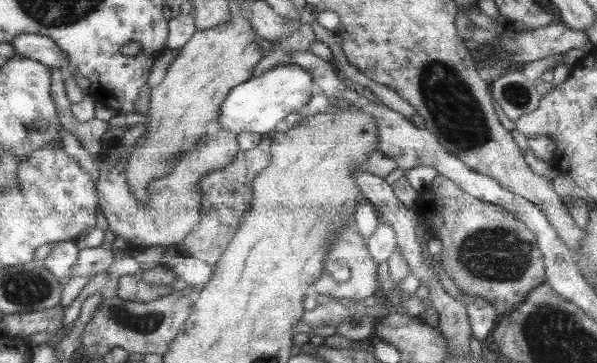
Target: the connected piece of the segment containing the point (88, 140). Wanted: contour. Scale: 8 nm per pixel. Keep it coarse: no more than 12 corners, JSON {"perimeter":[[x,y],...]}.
{"perimeter":[[48,69],[50,96],[63,129],[93,157],[107,121],[73,118],[60,69]]}

